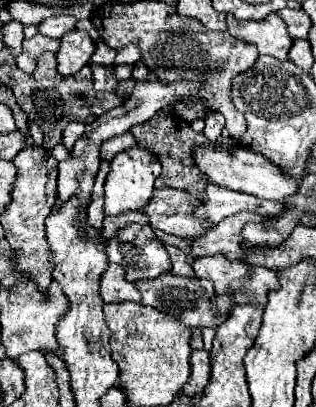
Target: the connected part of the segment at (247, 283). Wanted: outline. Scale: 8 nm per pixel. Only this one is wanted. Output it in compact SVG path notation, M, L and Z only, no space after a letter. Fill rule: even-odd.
M222 254L196 258L192 262L192 268L196 272L196 278L210 278L214 282L214 288L216 288L218 294L232 294L236 306L240 306L240 304L252 304L252 306L258 306L258 308L266 308L268 294L280 288L274 270L246 266L244 262L240 262L240 260L228 260ZM248 270L250 270L250 278L248 278Z

